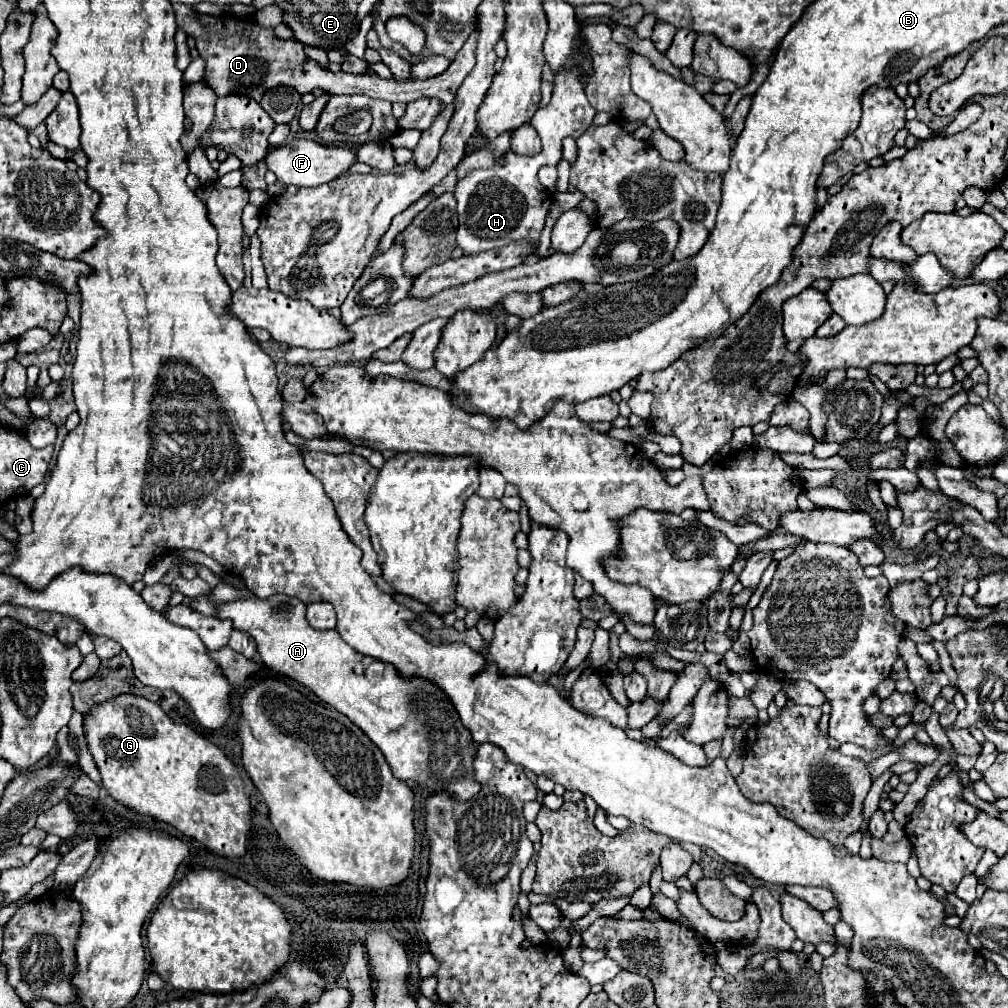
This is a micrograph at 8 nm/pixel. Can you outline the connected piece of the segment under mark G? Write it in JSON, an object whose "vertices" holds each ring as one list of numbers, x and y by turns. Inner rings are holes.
{"vertices":[[117,696,117,700,97,706,85,718,85,740,101,772,103,786,117,802,137,814,147,814,171,824,181,834,197,840,205,850,217,856,245,856,251,836,253,806,243,790,243,778,235,764,199,732,171,722,159,704,141,696]]}

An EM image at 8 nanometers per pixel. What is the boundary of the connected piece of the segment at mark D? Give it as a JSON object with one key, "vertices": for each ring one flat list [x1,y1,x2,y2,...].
{"vertices":[[173,4,173,10,177,16,177,26,195,38,199,56,207,62,203,80,215,90,217,96,237,92,241,96,261,100,261,92,265,92,265,88,275,88,277,84,293,84,293,88,297,88,297,92,301,94,321,88,329,94,367,94,371,98,405,104,419,100,423,96,439,98,443,104,451,104,465,74,469,74,473,68,477,48,477,30,475,30,443,74,427,80,397,82,393,78,383,80,379,76,353,76,345,72,333,74,329,70,323,70,315,60,305,56,301,44,297,44,295,40,279,40,275,38,273,28,261,28,259,24,247,18,243,20,235,16,201,16,185,4]]}

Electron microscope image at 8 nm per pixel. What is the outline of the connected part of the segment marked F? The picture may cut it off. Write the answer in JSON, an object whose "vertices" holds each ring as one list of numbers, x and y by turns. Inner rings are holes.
{"vertices":[[291,140,285,146,279,148,269,148,269,154,265,158,267,168,275,172,277,180,283,184,293,184,293,186,321,186,327,184,341,174,347,174,349,168,357,162,357,150,345,148,345,146,323,146,315,140]]}

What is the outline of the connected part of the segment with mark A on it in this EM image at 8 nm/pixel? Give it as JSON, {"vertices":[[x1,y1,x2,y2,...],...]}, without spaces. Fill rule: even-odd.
{"vertices":[[285,594,271,596,269,600,249,596,231,602,221,602,217,604,215,616,221,620,231,618,235,630,247,632,255,640,257,654,269,670,299,682,301,686,311,690,321,702,345,714,355,726,359,726,369,736,369,740,383,752,395,778,403,778,409,784,415,782,419,786,427,786,433,792,447,792,457,800,471,800,475,794,479,794,481,784,475,780,473,772,473,760,477,750,473,746,471,734,467,728,463,728,457,712,449,704,449,698,437,686,417,678,403,680,391,664,361,656,357,650,349,648,349,644,345,644,337,630,321,632,311,628,305,620,305,604]]}

